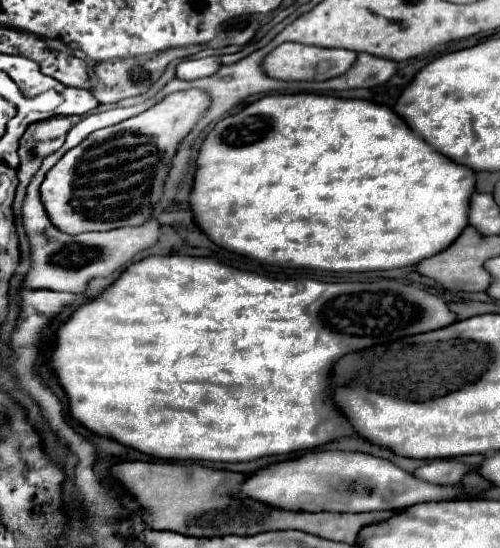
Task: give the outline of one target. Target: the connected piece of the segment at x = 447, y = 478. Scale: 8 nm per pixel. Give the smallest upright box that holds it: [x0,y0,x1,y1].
[415,459,471,485]

